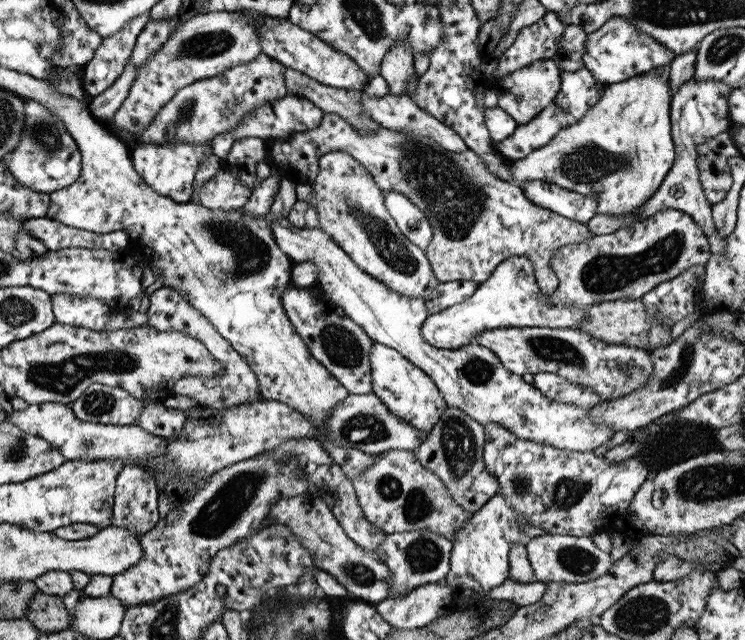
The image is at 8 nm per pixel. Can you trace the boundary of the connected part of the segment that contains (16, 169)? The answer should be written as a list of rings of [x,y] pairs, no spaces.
[[[31,98],[25,99],[23,106],[24,127],[20,144],[2,162],[18,183],[36,192],[56,193],[78,180],[81,152],[61,118]]]

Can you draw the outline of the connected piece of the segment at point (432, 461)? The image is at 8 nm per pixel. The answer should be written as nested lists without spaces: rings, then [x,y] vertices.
[[[447,408],[438,419],[427,439],[415,448],[417,459],[438,478],[448,489],[450,496],[466,512],[476,513],[488,502],[491,496],[497,494],[497,480],[485,467],[483,461],[485,427],[476,422],[459,408]]]

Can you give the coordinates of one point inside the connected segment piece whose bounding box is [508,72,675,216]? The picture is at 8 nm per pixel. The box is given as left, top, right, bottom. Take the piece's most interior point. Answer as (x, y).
(621, 151)

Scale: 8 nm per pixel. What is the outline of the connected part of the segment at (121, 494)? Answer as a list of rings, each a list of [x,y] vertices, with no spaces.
[[[124,465],[116,477],[113,509],[112,525],[127,528],[138,538],[147,534],[148,530],[162,520],[159,512],[159,492],[153,476],[142,467]]]

